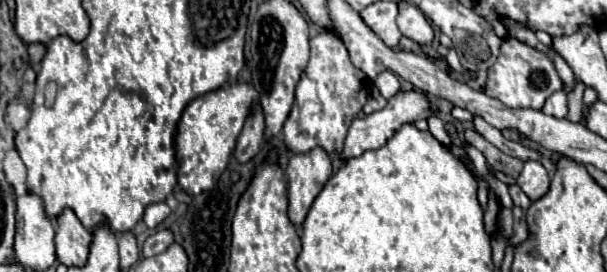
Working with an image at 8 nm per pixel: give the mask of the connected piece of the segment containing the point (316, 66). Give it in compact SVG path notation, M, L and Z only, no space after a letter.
M321 32L315 38L311 38L309 44L311 44L311 58L305 68L305 74L311 80L315 80L319 102L309 102L303 106L295 104L283 126L283 138L285 146L293 154L307 154L317 146L323 148L327 154L333 154L342 150L351 120L365 106L371 80L351 64L347 48L343 46L343 40L335 36L335 32Z

